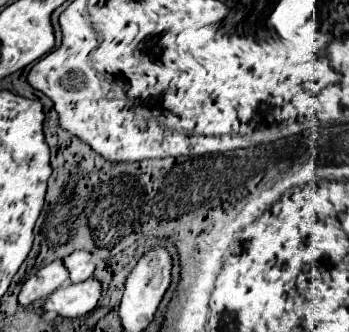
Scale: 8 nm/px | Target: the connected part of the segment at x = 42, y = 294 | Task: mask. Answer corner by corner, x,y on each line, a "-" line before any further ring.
54,260
52,264
40,268
34,276
30,276
24,286
22,292
18,296
18,302
22,306
28,306
36,300
46,300
54,290
58,290
60,286
66,286
68,280
68,270
64,268
62,260

